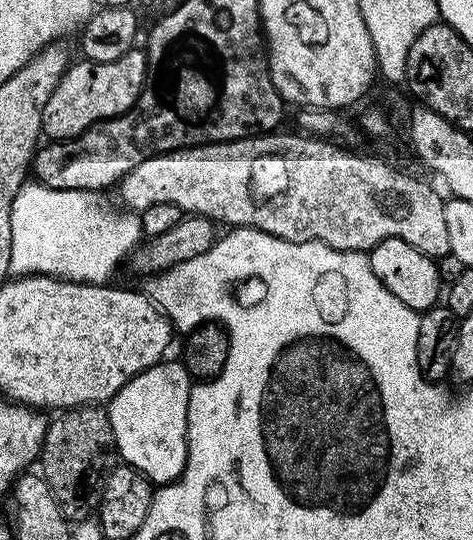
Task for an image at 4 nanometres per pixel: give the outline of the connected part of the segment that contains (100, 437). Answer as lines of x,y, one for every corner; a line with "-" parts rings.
75,407
49,421
39,455
40,472
63,509
96,510
105,505
105,491
111,488
109,479
119,462
110,415
103,407

